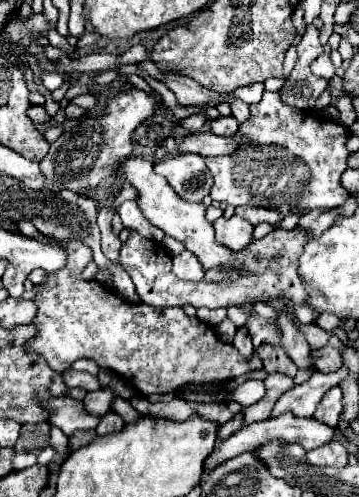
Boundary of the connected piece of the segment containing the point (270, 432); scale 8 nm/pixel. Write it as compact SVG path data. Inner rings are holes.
M285 413L285 415L279 415L279 417L271 417L271 419L265 419L265 421L255 421L243 429L239 429L237 433L233 433L231 437L219 441L213 451L209 453L209 457L205 459L205 473L209 473L211 469L215 469L217 465L221 465L223 461L227 459L233 459L245 451L255 451L257 447L269 443L269 441L287 441L287 443L299 443L305 451L311 451L315 447L321 447L325 445L327 441L331 441L335 437L335 429L331 429L329 425L325 423L319 423L317 419L299 419L291 413Z

